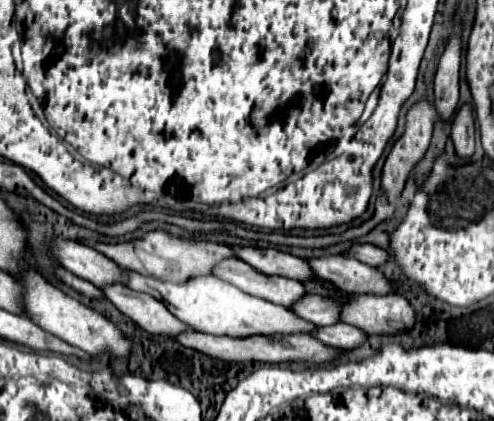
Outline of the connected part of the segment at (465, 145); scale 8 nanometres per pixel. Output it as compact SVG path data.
M462 105L452 121L452 141L458 157L472 157L474 155L474 121L472 121L472 107Z

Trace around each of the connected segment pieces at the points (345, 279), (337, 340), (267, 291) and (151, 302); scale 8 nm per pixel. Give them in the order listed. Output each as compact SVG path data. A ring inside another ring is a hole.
M332 255L310 261L310 267L316 275L326 281L332 281L338 289L356 295L390 295L394 293L392 283L384 277L382 271L360 263L352 257Z
M338 323L332 327L320 327L314 333L314 337L318 337L320 341L324 341L326 345L332 345L332 347L356 349L368 339L368 333L364 333L358 327L350 327L348 323Z
M226 259L214 269L214 275L236 285L248 295L284 307L292 307L298 299L302 299L302 295L306 295L306 289L302 287L300 281L286 277L266 277L240 259Z
M108 285L102 291L118 307L118 311L122 311L148 333L176 337L190 329L190 325L184 325L180 319L176 319L164 307L164 303L146 293L138 293L122 285Z

